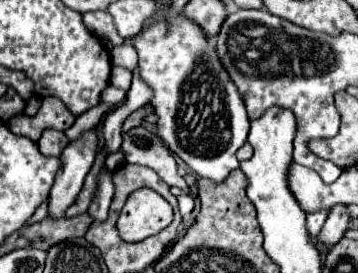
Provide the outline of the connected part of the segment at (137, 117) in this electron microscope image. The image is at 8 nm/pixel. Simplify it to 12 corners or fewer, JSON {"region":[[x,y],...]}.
{"region":[[148,103],[146,107],[134,111],[126,121],[124,129],[132,129],[140,125],[154,107]]}

